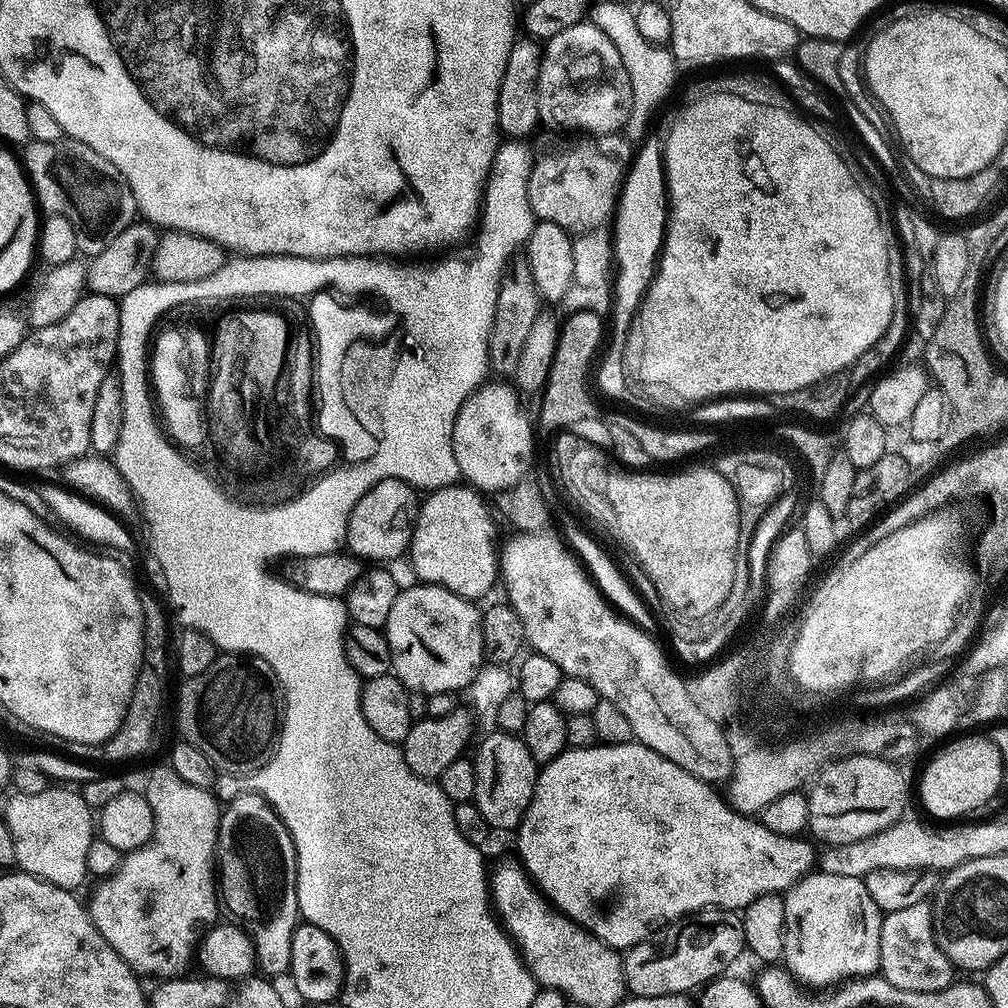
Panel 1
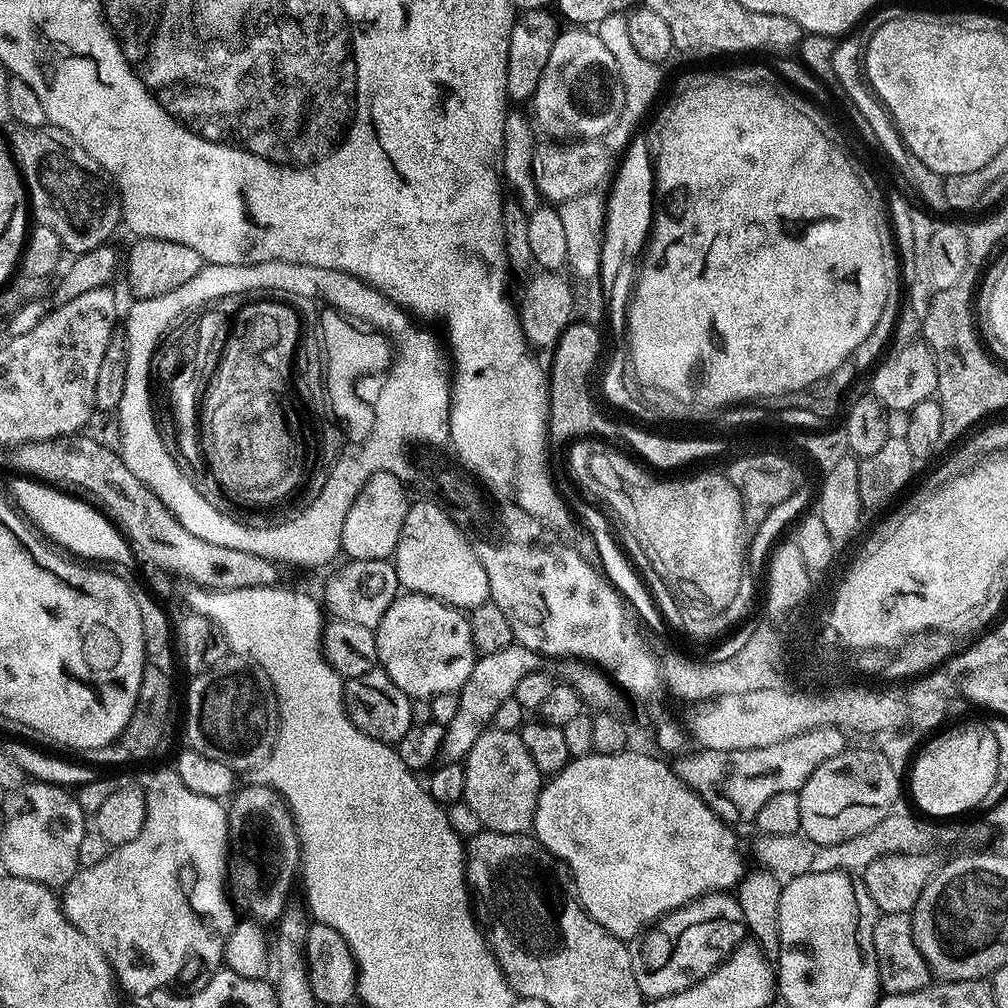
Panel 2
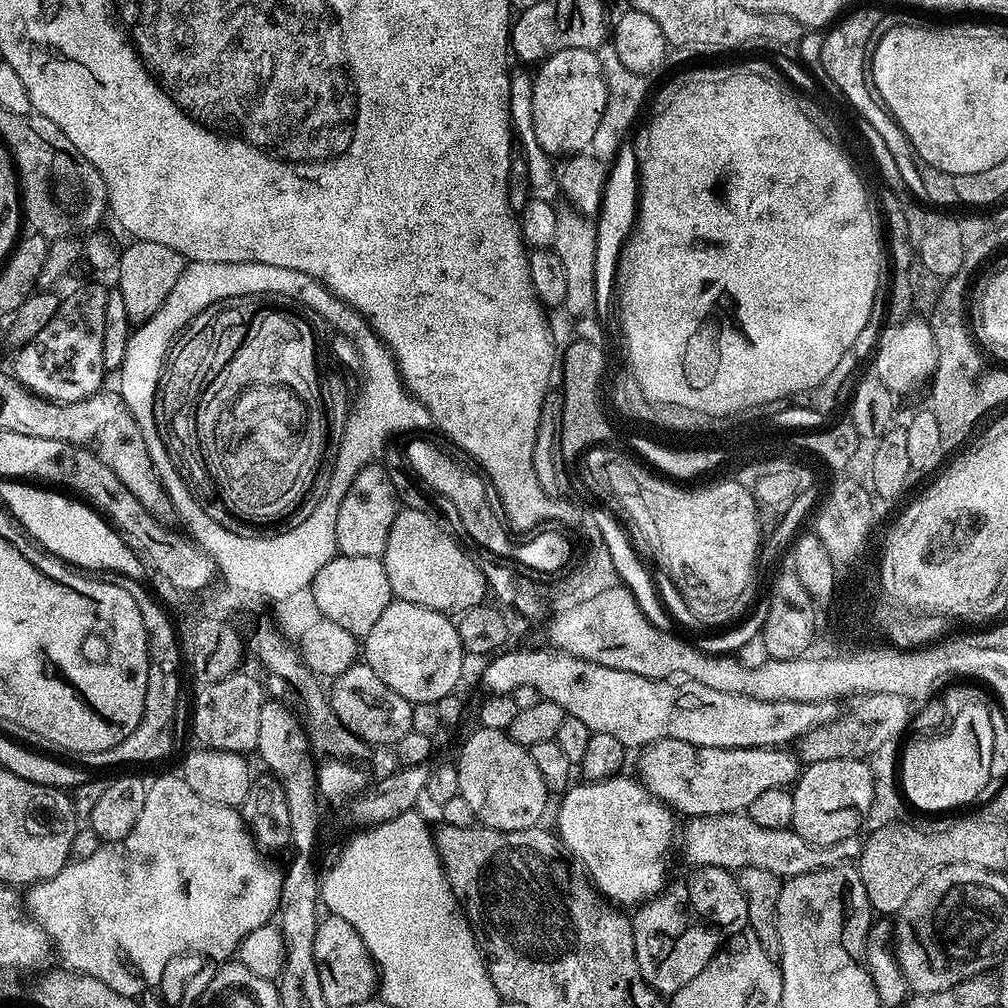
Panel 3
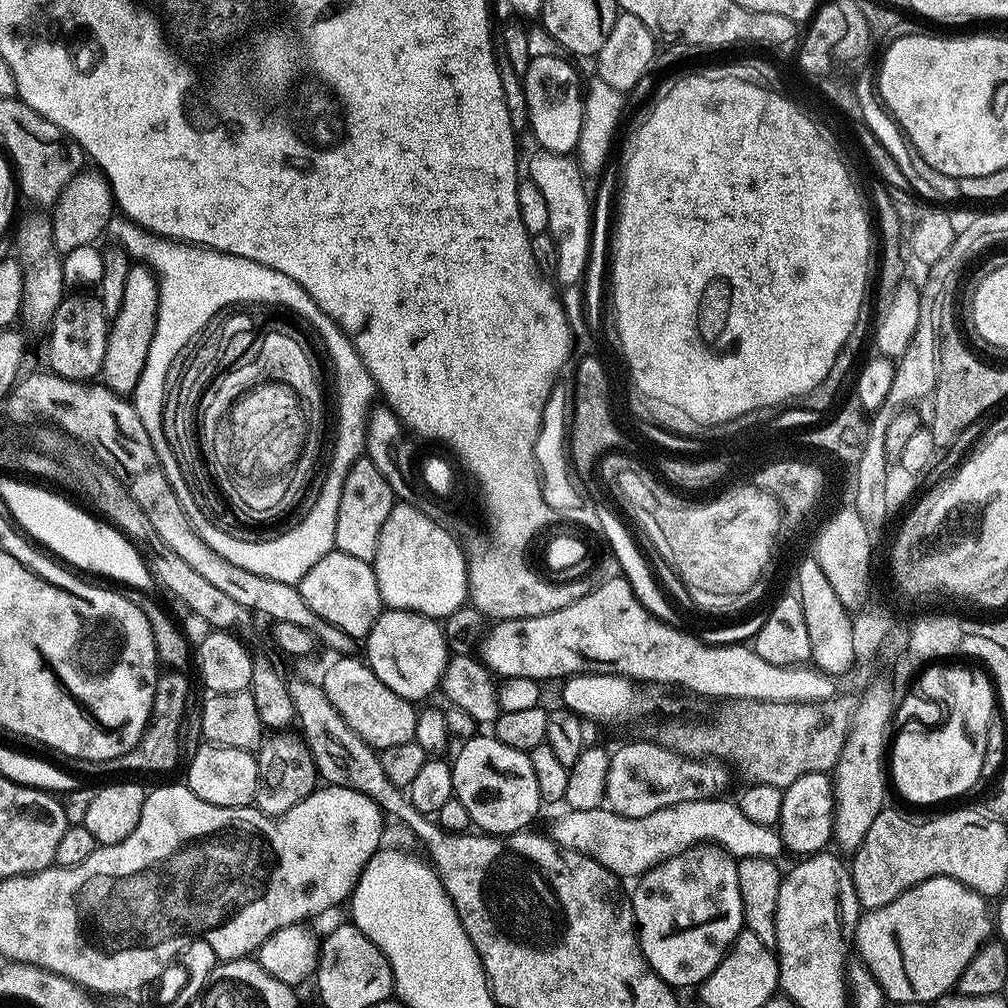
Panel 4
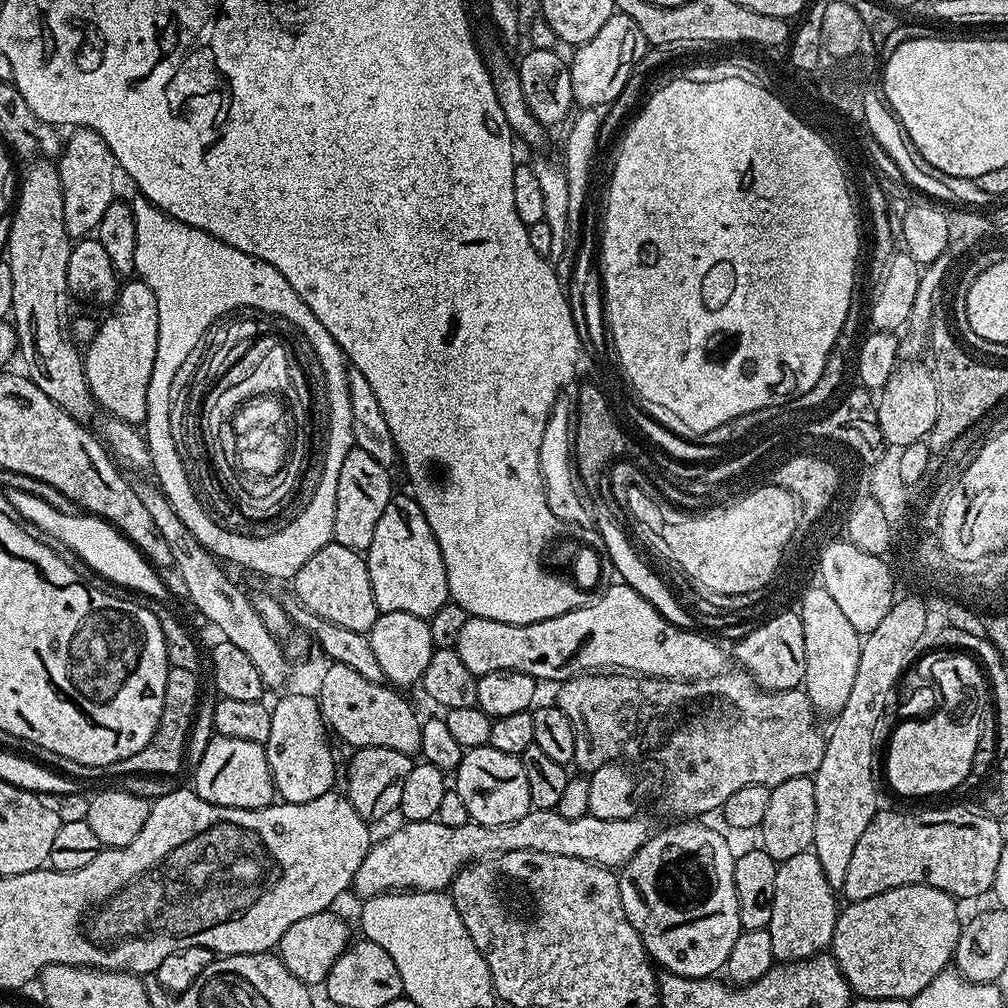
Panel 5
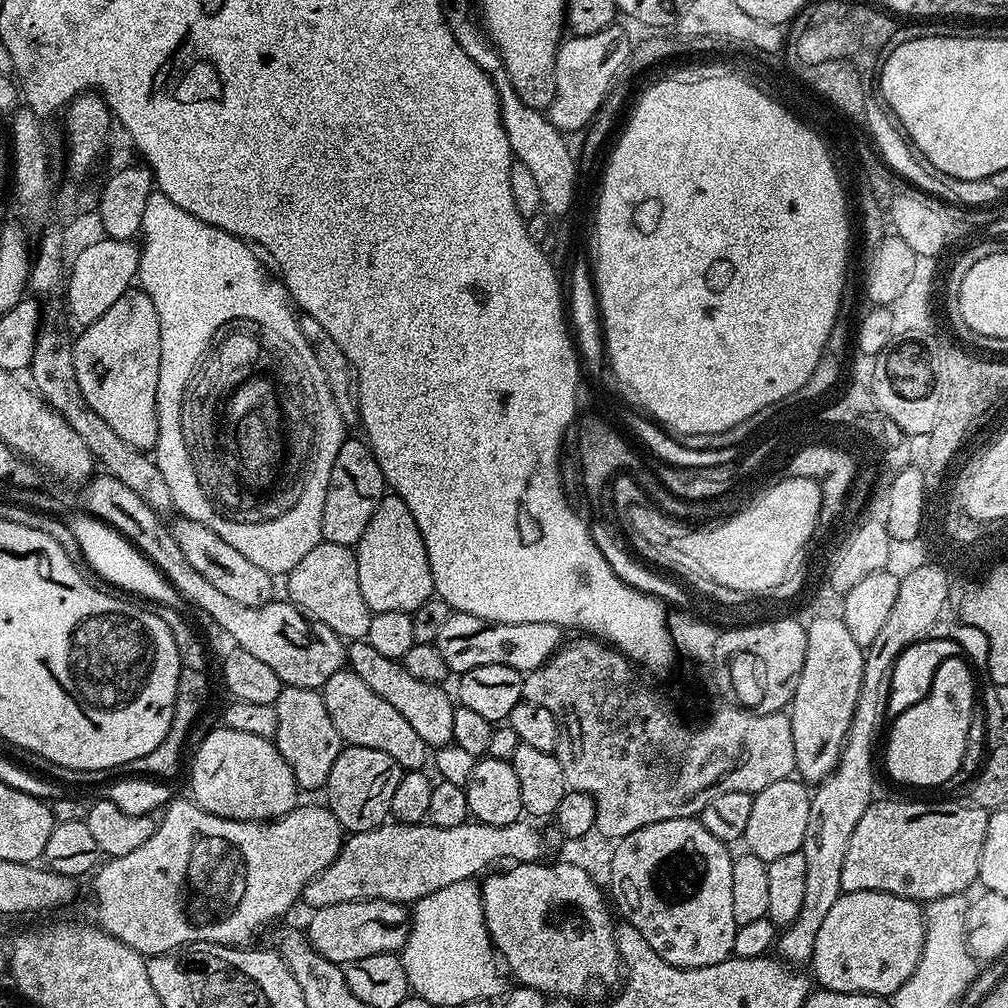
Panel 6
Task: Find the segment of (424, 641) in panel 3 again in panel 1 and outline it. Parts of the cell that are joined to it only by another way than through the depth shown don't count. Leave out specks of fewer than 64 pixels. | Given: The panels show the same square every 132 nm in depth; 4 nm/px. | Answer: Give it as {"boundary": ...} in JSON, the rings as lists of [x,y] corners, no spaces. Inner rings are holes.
{"boundary":[[[413,583],[413,588],[405,587],[394,598],[394,606],[390,610],[388,623],[382,631],[388,637],[390,654],[392,655],[392,672],[404,684],[414,691],[431,694],[433,692],[455,692],[467,689],[468,683],[478,674],[485,663],[482,646],[482,612],[473,601],[454,594],[450,590],[438,587],[437,584]]]}

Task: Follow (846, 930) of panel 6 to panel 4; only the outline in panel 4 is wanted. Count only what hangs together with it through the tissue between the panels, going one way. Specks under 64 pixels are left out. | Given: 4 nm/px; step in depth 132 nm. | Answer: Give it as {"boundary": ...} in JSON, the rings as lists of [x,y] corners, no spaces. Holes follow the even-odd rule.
{"boundary":[[[935,876],[910,890],[898,894],[894,902],[865,911],[856,927],[855,951],[868,965],[868,971],[880,984],[885,997],[896,1004],[928,1004],[947,996],[962,978],[962,970],[970,966],[977,949],[989,943],[994,932],[994,916],[988,913],[989,901],[970,886],[950,876]]]}

